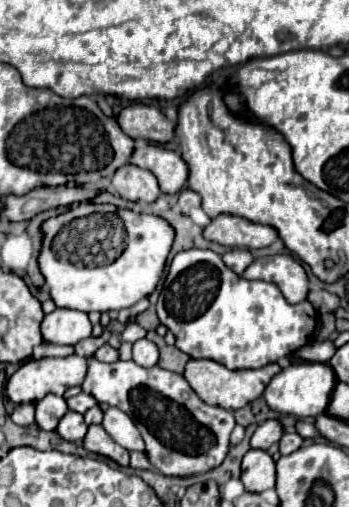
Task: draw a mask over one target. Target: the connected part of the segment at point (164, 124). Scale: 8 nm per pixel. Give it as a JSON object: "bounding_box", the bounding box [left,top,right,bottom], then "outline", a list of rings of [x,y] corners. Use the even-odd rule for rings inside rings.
{"bounding_box":[116,104,174,144],"outline":[[[130,104],[116,116],[120,128],[130,138],[144,138],[150,142],[166,144],[172,140],[174,122],[170,122],[158,108],[148,104]]]}

